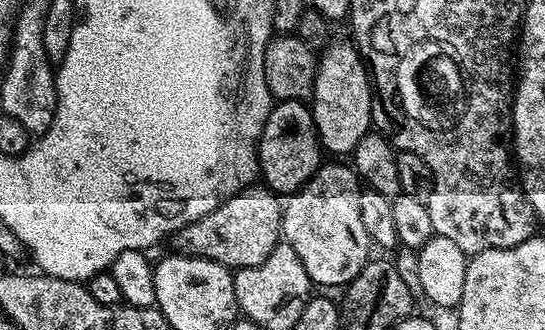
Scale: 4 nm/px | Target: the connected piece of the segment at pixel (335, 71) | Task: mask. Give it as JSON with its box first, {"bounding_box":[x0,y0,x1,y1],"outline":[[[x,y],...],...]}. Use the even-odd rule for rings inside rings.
{"bounding_box":[311,41,373,156],"outline":[[[352,41],[336,42],[325,47],[317,63],[311,109],[322,147],[328,153],[349,156],[373,126],[373,91],[361,51]]]}

